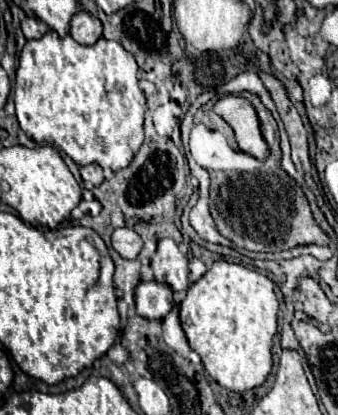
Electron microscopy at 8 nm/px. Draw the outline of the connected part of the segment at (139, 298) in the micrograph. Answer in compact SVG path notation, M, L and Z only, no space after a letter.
M141 280L135 288L135 304L137 304L137 314L153 320L161 320L173 304L173 290L169 284L161 282L147 282Z

